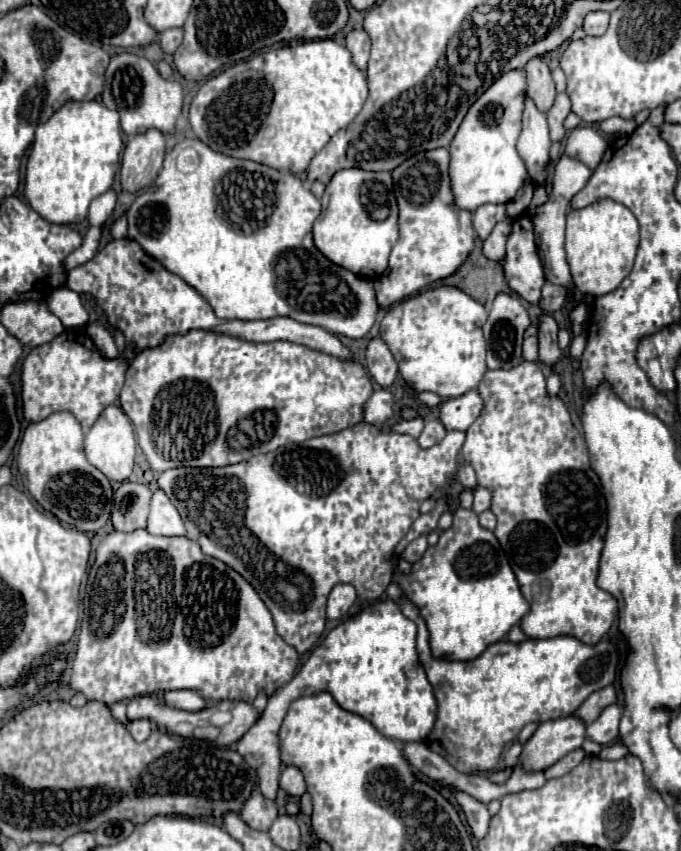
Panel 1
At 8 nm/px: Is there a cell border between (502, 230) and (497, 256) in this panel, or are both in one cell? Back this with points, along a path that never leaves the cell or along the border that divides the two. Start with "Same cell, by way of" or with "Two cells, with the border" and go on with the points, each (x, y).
Same cell, by way of (496, 235)

